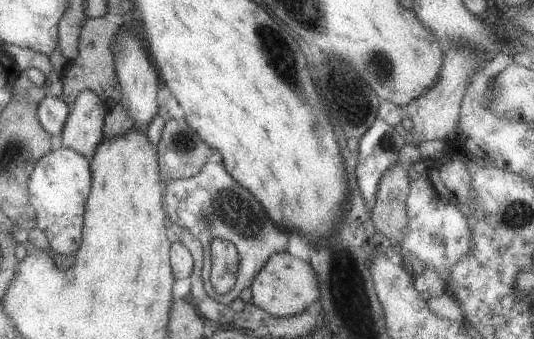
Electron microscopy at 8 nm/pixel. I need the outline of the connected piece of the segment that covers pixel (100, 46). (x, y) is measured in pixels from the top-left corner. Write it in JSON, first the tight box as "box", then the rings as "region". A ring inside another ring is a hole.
{"box":[60,17,120,109],"region":[[[105,17],[85,18],[78,37],[76,58],[67,61],[60,73],[63,90],[61,98],[71,107],[76,100],[76,96],[83,90],[92,90],[103,104],[109,109],[120,99],[120,90],[117,74],[114,68],[114,58],[110,44],[114,40],[114,34],[118,30],[118,25],[110,22]]]}

